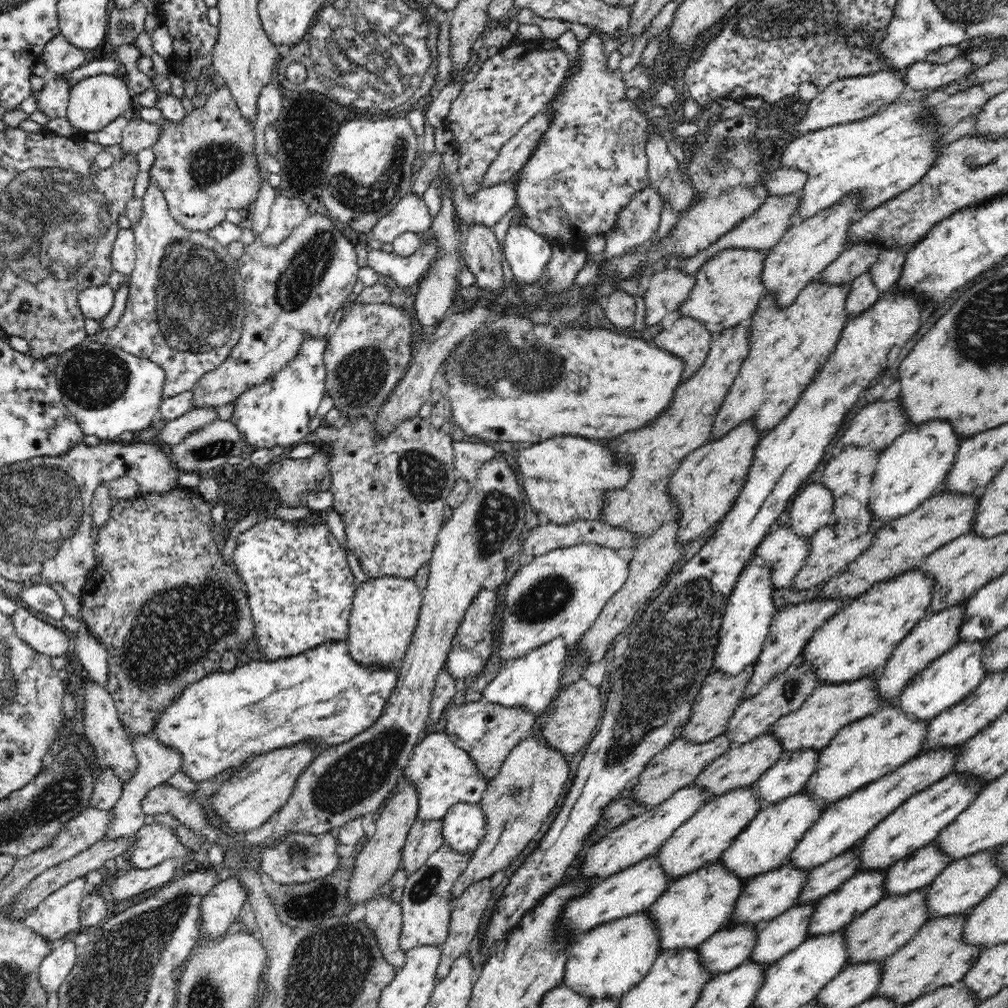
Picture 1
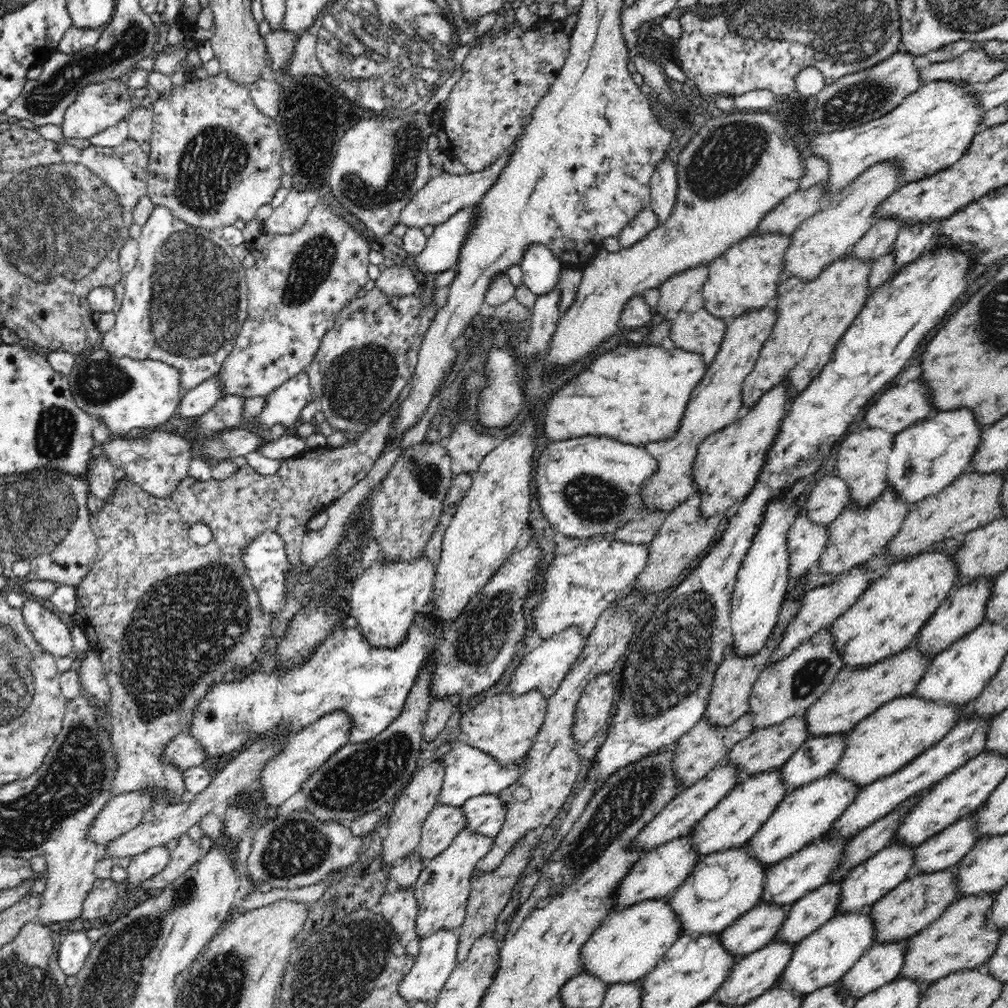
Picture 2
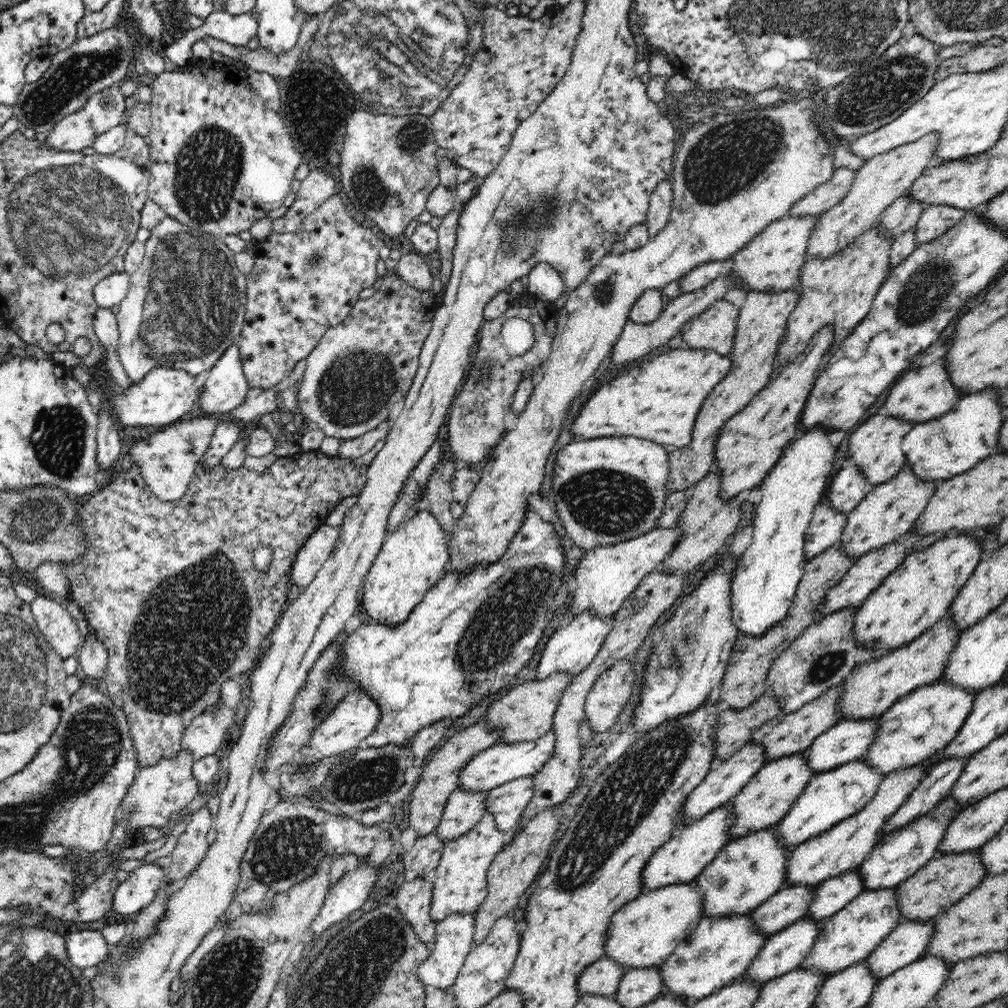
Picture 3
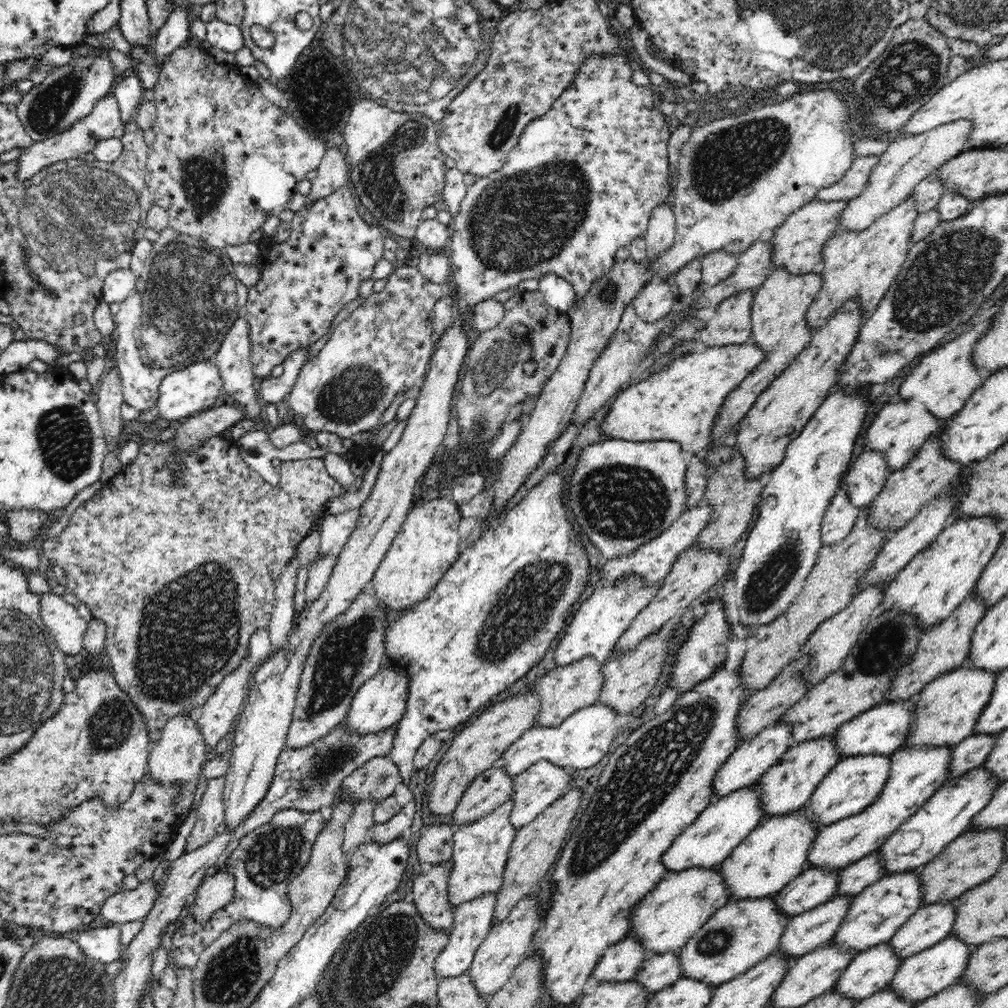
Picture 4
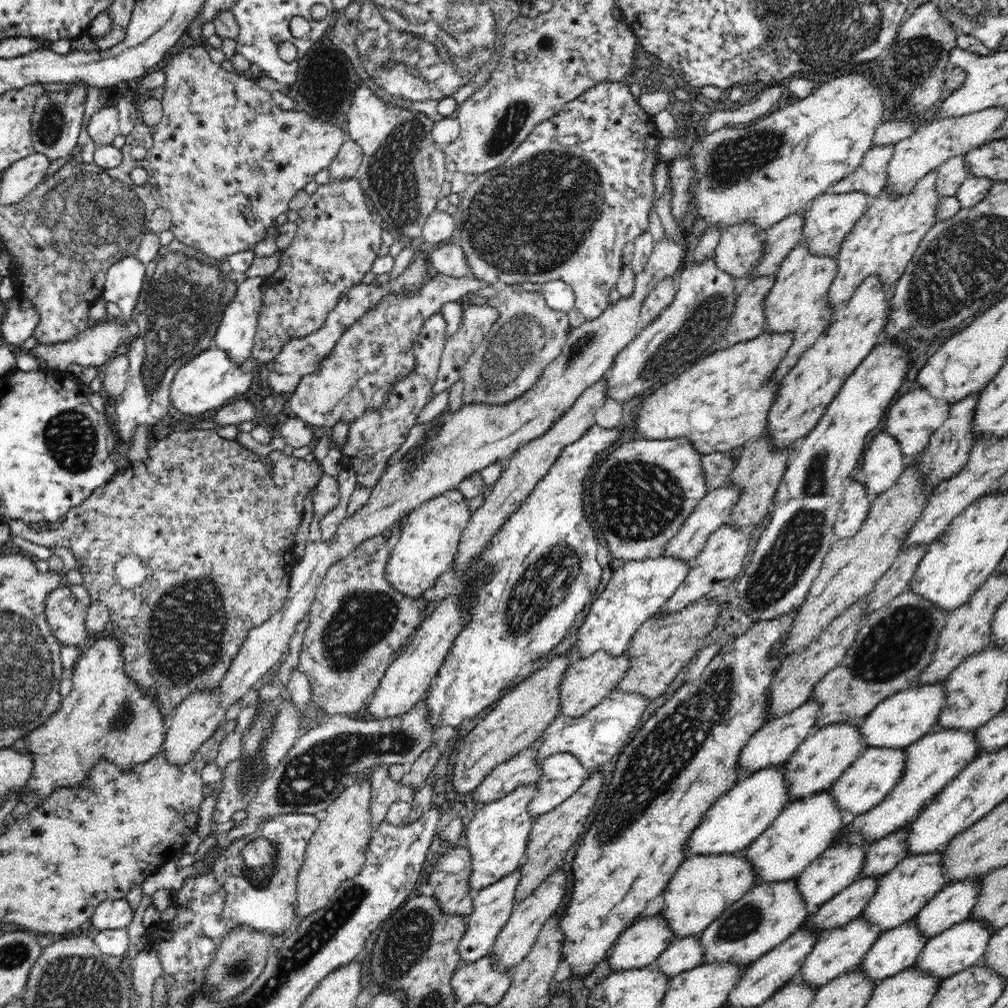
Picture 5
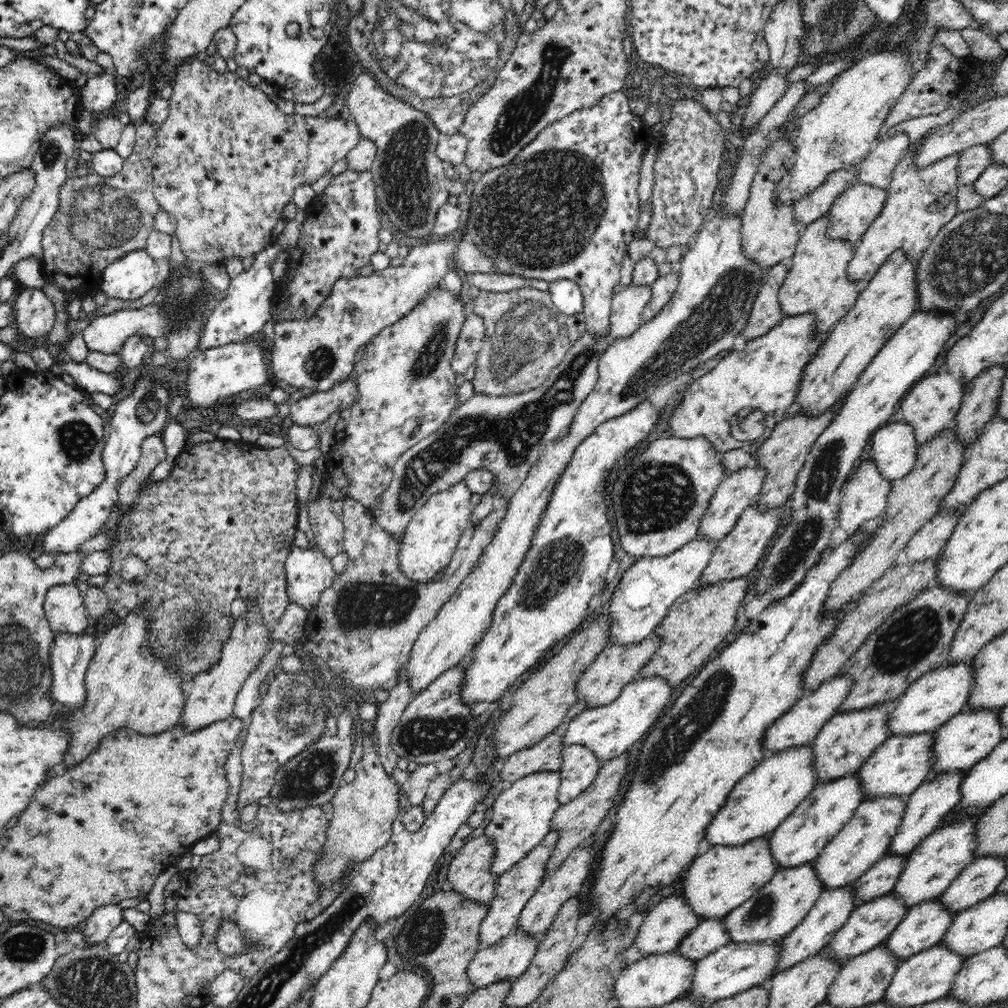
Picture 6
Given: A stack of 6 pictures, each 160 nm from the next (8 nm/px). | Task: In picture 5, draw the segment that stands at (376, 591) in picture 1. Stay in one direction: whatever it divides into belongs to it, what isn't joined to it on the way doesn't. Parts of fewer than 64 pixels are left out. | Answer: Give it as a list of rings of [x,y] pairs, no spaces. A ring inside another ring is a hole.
[[[453,489],[422,504],[396,530],[393,549],[385,566],[386,580],[406,596],[423,596],[433,590],[436,578],[452,569],[461,534],[471,518],[469,500]]]

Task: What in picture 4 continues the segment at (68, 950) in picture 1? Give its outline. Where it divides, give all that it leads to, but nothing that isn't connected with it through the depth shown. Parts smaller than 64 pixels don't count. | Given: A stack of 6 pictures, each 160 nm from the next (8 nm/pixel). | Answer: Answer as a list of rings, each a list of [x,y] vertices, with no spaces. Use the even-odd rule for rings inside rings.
[[[110,924],[109,927],[82,930],[75,940],[86,957],[108,964],[123,956],[120,935],[120,926]]]

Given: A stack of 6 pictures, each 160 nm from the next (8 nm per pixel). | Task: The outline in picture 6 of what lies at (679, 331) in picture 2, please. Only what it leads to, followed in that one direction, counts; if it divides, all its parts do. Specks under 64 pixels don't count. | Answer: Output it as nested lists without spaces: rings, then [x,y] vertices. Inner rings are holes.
[[[778,263],[771,268],[769,275],[763,278],[762,288],[752,305],[751,315],[741,332],[742,336],[750,339],[758,338],[786,318],[779,301],[779,294],[788,271],[786,265]]]

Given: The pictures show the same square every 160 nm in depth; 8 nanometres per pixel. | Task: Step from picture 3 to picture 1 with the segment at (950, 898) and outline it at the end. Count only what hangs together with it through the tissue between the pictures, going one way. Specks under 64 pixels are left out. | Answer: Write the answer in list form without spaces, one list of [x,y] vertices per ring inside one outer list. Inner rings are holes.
[[[929,885],[925,888],[916,888],[914,892],[904,894],[888,894],[878,904],[857,916],[844,928],[845,942],[847,942],[847,953],[850,957],[850,965],[853,962],[884,961],[888,956],[898,952],[913,936],[930,920],[930,912],[927,907],[927,892]]]

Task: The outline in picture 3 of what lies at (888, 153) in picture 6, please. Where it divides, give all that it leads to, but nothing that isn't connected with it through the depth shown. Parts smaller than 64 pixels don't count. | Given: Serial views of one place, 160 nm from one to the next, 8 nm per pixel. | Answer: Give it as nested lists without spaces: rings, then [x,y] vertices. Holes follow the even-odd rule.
[[[843,166],[837,168],[827,183],[821,184],[804,196],[799,203],[796,203],[790,211],[790,215],[806,216],[811,214],[815,216],[830,210],[848,194],[856,178],[856,173],[857,170],[852,168],[844,168]]]

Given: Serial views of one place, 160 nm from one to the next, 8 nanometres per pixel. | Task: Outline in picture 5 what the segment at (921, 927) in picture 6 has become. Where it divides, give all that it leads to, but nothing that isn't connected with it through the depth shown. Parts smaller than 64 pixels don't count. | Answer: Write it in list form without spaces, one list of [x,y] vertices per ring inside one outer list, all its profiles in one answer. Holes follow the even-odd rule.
[[[915,918],[885,930],[870,947],[861,962],[866,977],[877,983],[894,977],[906,968],[913,967],[928,942],[918,928]]]

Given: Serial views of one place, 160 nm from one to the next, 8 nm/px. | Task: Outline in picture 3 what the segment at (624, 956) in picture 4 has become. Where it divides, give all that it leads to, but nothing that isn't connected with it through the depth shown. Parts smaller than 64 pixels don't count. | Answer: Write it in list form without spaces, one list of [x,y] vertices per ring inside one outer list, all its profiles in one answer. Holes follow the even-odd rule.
[[[608,955],[586,968],[580,976],[580,994],[614,996],[627,970]]]

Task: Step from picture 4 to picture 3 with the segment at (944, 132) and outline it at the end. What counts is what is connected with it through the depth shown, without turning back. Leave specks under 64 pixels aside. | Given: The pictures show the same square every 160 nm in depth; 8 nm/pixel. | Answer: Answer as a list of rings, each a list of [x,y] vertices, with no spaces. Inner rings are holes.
[[[938,132],[922,136],[916,142],[903,144],[869,158],[862,168],[856,173],[856,178],[848,191],[848,194],[830,210],[819,215],[817,227],[812,231],[808,239],[809,258],[828,258],[840,248],[846,248],[848,244],[856,240],[863,232],[877,225],[881,220],[881,214],[896,199],[907,194],[912,183],[930,166],[935,164],[935,152],[942,135]]]

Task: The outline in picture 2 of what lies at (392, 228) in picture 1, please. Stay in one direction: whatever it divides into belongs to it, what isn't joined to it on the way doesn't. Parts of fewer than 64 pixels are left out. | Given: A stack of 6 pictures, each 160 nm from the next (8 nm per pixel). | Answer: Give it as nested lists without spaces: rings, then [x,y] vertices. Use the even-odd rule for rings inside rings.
[[[513,147],[507,148],[506,152],[488,168],[480,172],[468,172],[465,175],[440,172],[432,178],[414,195],[414,198],[407,204],[400,213],[402,224],[409,227],[424,228],[428,224],[437,227],[446,222],[453,214],[466,207],[476,205],[478,200],[490,190],[490,187],[500,172],[504,170],[504,164],[508,162],[508,156],[512,154]]]

